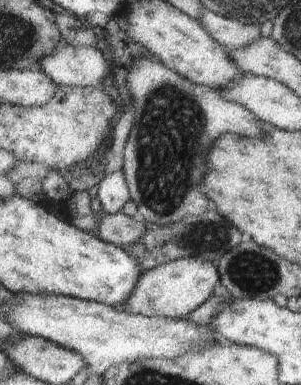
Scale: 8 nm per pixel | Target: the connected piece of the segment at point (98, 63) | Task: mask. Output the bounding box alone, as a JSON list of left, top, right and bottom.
[39,41,110,88]

